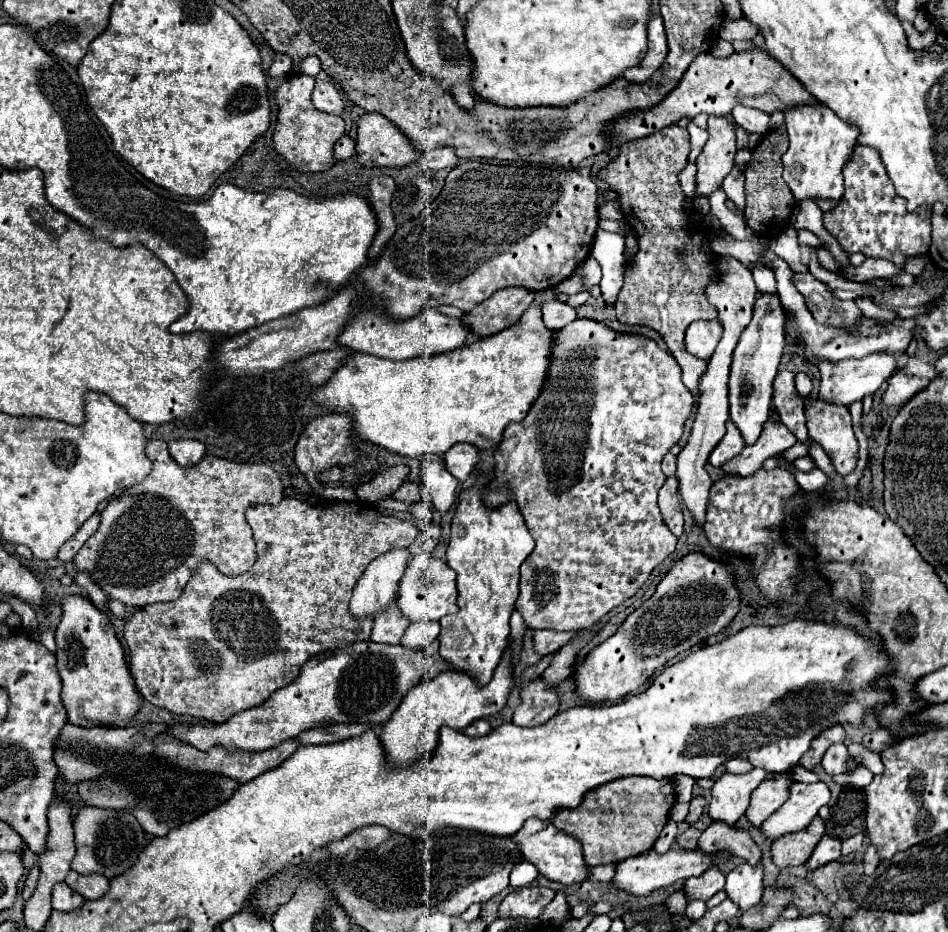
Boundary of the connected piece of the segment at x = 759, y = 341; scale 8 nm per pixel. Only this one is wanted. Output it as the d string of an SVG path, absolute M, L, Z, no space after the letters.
M758 296L754 304L754 318L740 336L740 342L734 350L728 398L730 398L730 420L738 426L746 446L752 446L764 424L770 418L770 400L772 400L772 382L778 372L780 356L784 350L784 312L780 308L778 296Z

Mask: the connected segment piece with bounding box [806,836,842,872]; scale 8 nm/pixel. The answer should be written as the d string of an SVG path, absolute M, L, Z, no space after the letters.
M824 836L824 838L818 842L816 850L812 852L810 860L806 862L806 868L812 872L812 870L816 870L816 868L820 868L820 866L824 866L824 864L828 864L828 862L838 860L838 858L840 858L840 846L842 846L842 842L840 842L838 838Z

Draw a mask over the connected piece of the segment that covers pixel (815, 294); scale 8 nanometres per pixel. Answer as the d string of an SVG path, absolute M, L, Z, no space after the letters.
M810 272L794 274L792 282L796 290L804 296L804 304L818 324L850 328L850 330L856 328L856 320L860 318L860 308L854 302L844 302L834 294L830 294L824 282L816 280Z

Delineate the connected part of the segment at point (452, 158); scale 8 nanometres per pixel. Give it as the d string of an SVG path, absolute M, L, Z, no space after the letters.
M436 148L432 152L426 152L418 162L424 170L442 170L448 166L456 166L458 158L452 148Z

